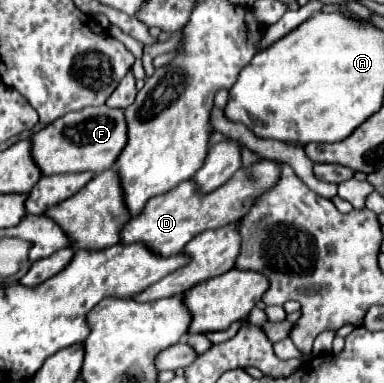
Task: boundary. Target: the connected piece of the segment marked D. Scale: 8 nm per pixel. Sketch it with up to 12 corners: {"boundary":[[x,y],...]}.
{"boundary":[[259,160],[213,192],[193,180],[149,200],[123,244],[177,254],[197,234],[241,220],[279,182]]}

